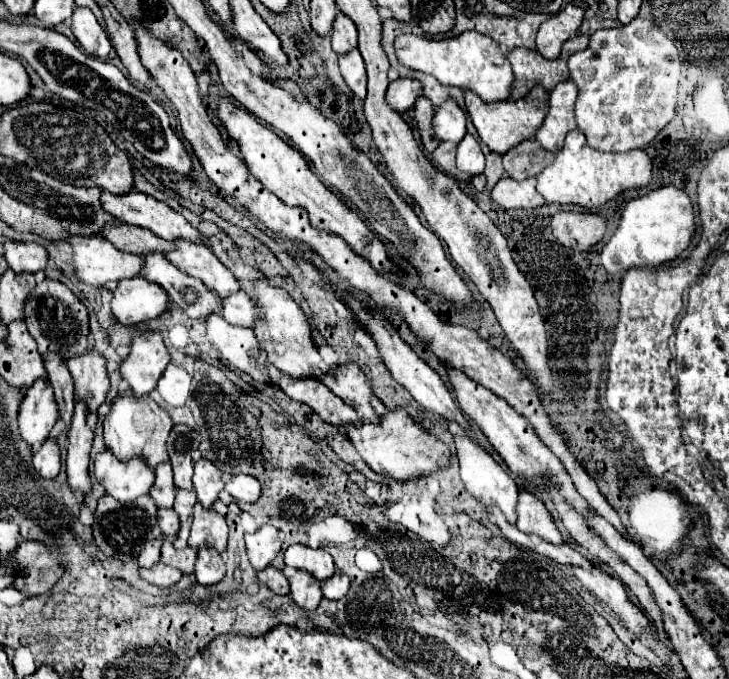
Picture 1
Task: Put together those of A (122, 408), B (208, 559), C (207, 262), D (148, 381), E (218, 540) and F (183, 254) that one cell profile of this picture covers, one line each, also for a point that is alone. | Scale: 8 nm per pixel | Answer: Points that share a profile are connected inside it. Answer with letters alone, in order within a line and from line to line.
A
B
C F
D
E

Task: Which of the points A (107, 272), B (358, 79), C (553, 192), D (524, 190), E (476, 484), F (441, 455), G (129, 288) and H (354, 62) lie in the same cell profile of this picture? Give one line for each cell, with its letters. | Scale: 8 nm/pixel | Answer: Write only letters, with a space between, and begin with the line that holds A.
A
B H
C
D
E
F
G

